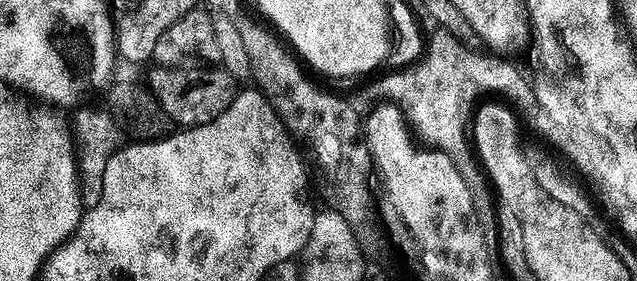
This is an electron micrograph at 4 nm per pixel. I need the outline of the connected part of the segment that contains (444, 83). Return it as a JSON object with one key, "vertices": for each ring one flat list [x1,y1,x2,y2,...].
{"vertices":[[436,31,436,34,432,38,430,36,427,38,426,48,419,61,415,62,411,67,405,68,403,71,392,71,389,77,384,77,381,81,374,82,369,87,368,93,372,97,376,97,372,99,383,99,385,102,396,105,403,111,405,118,408,118,418,131,419,129,425,131,430,138,434,139,433,144,437,148,440,148,456,164,458,171,462,175,462,179,468,184,472,202,474,203,476,212,480,215,481,222,488,223,488,220,491,222,494,217,494,193,490,188,489,182,486,180,485,174,482,172,481,166,478,164,477,158,474,156,473,150,470,148,470,137,468,134,470,129,470,114,477,104,478,98,476,96,479,93,492,93,488,95,509,93,512,97,526,96,527,98,531,94,531,86,526,79,520,79,520,73,514,66,507,65,500,58,503,56,490,55,494,57,482,57,478,53,480,52,469,51,452,34]]}

